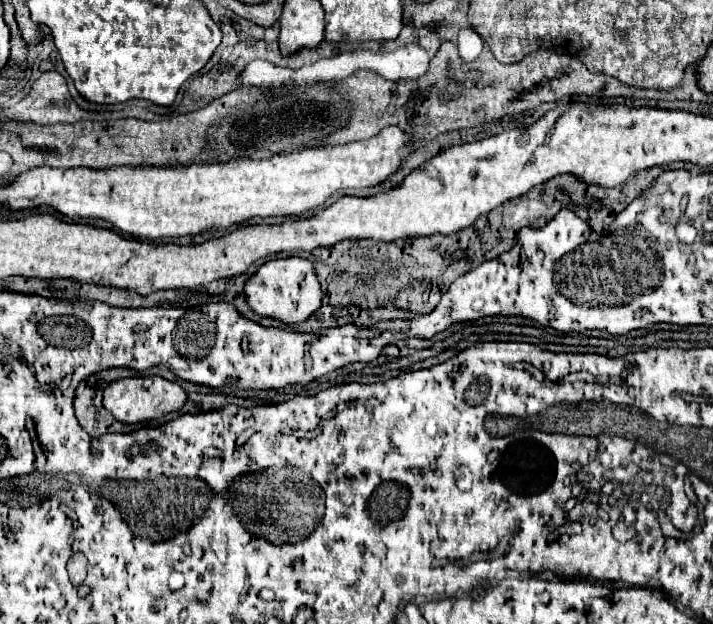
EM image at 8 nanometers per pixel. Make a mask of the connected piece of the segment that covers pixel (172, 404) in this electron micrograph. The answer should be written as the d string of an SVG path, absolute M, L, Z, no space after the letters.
M139 376L139 378L121 378L111 382L103 394L103 406L115 416L115 420L125 424L137 424L151 418L161 418L169 412L181 410L187 402L187 392L177 384L161 376Z

